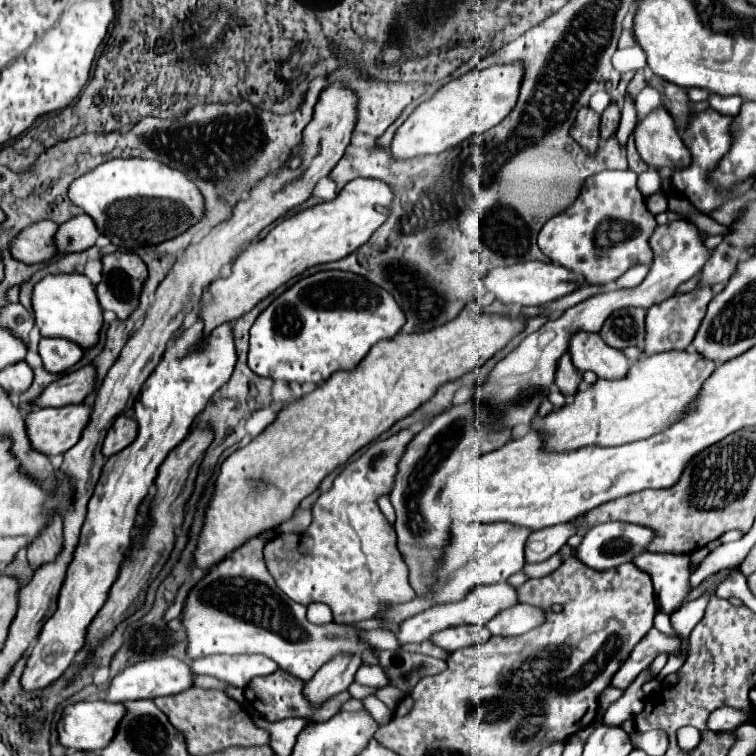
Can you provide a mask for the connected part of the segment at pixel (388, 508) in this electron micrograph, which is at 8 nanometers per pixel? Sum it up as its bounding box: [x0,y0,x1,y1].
[378,495,396,523]

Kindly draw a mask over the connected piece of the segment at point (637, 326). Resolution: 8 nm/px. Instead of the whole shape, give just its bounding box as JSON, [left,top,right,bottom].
[600,307,646,349]

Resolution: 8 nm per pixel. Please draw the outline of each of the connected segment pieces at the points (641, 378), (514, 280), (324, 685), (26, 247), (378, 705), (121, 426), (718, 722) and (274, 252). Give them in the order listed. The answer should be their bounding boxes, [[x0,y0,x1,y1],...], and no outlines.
[[534,349,714,451],[484,261,584,307],[304,655,360,707],[12,221,58,263],[362,697,390,723],[102,415,138,457],[708,707,750,733],[198,179,392,335]]

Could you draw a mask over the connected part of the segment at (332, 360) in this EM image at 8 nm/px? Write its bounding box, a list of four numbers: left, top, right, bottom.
[248,271,406,383]

